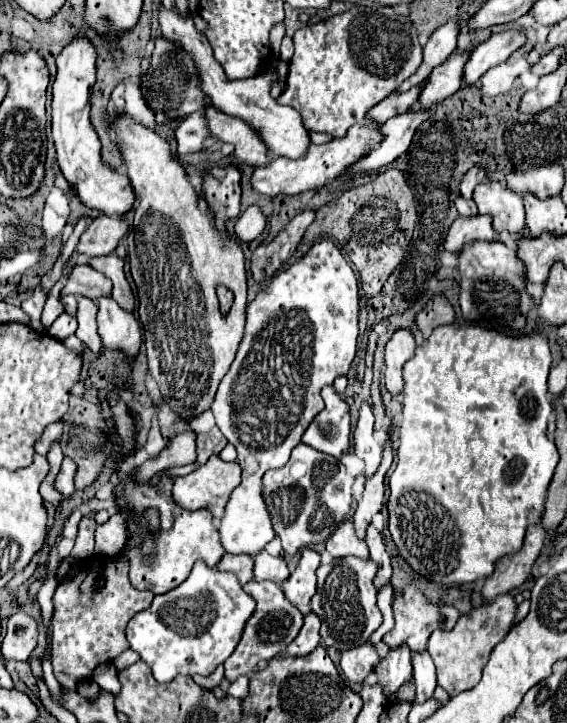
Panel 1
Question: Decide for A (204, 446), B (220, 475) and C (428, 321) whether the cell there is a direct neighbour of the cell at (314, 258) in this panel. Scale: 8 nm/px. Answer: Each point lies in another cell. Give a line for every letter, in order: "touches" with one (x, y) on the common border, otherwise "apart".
A: touches (221, 433)
B: touches (232, 492)
C: apart

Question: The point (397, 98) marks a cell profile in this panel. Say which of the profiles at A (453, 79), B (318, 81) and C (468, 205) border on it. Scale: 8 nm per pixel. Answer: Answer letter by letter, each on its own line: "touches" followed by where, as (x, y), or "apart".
A: touches (419, 95)
B: touches (380, 100)
C: apart

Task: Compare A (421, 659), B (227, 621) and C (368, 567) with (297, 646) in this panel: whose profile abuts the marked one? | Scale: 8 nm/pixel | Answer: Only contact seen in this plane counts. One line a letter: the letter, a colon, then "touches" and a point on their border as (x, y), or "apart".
A: apart
B: apart
C: touches (320, 625)

